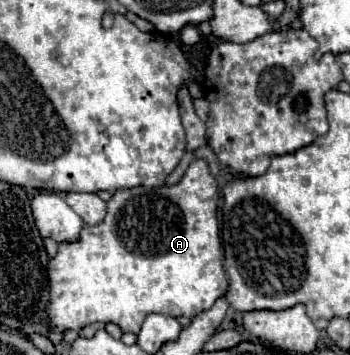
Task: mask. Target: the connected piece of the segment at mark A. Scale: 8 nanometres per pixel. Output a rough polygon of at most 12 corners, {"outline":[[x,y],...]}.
{"outline":[[218,184],[118,190],[48,260],[56,332],[210,310]]}

